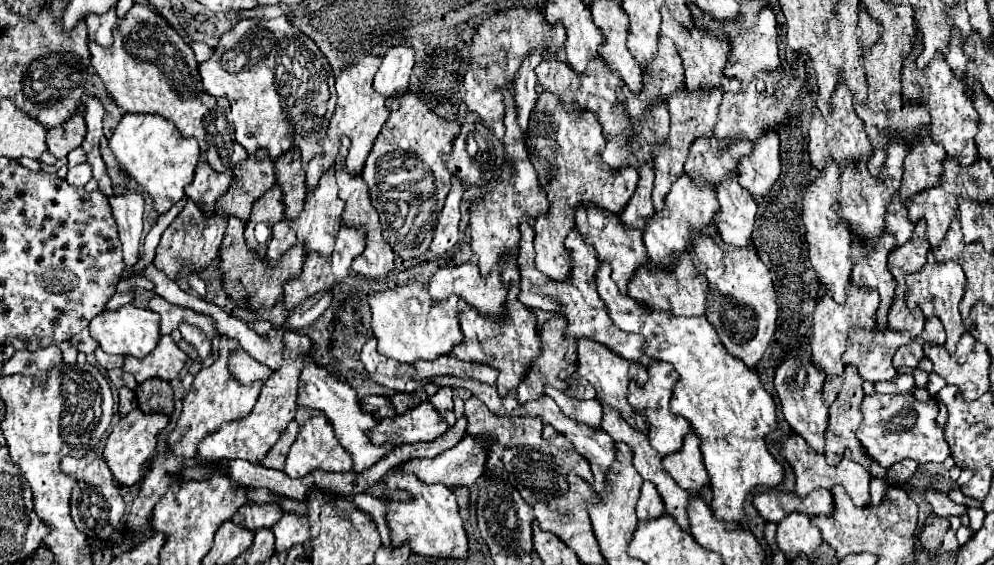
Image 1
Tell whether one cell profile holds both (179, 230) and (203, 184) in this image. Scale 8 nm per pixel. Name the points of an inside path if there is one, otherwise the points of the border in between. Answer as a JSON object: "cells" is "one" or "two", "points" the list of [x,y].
{"cells":"two","points":[[188,199],[197,203],[207,218],[214,214],[215,206],[217,206]]}

